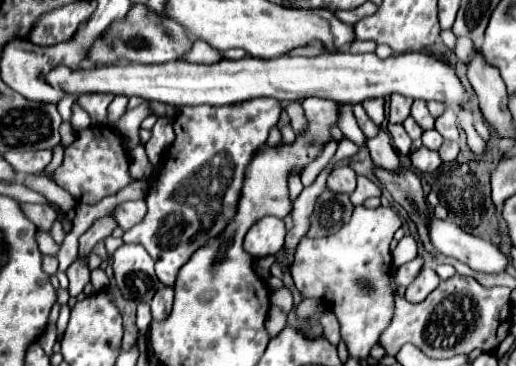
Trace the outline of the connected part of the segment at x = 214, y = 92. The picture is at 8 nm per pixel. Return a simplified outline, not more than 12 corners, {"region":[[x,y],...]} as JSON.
{"region":[[427,53],[57,67],[65,93],[183,105],[467,103]]}

